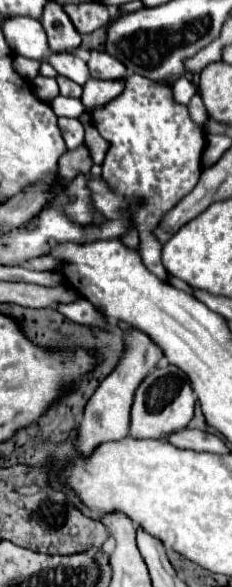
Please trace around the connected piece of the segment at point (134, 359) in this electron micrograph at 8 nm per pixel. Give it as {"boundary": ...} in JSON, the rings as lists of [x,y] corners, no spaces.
{"boundary":[[[120,324],[120,328],[124,330],[124,338],[126,338],[126,354],[122,356],[122,360],[118,362],[118,366],[114,368],[114,372],[110,376],[106,376],[98,390],[94,392],[94,396],[88,400],[86,408],[84,408],[84,418],[78,426],[76,432],[76,450],[80,456],[90,456],[100,444],[110,442],[110,440],[122,440],[128,436],[128,426],[130,426],[130,406],[132,406],[132,398],[134,392],[138,388],[138,384],[144,380],[144,376],[148,372],[154,370],[154,366],[160,362],[162,352],[158,346],[154,346],[154,342],[142,334],[132,330],[128,324]]]}

